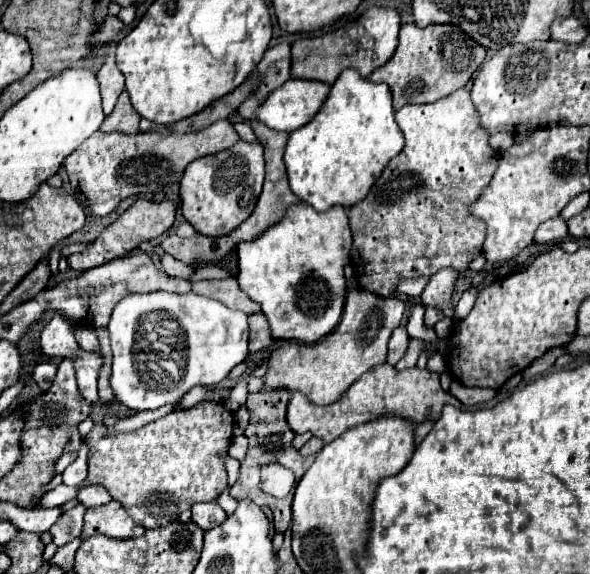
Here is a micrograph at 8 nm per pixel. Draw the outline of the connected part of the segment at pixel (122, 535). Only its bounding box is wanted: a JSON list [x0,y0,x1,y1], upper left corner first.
[81,500,145,540]

